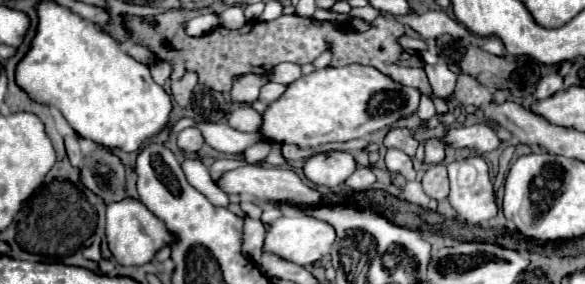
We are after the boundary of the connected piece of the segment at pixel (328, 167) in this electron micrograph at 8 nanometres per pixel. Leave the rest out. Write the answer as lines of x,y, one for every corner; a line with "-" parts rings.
347,151
313,155
311,159
307,159
303,167
305,177
319,187
337,187
345,183
355,169
357,169
357,163
353,155
349,155

